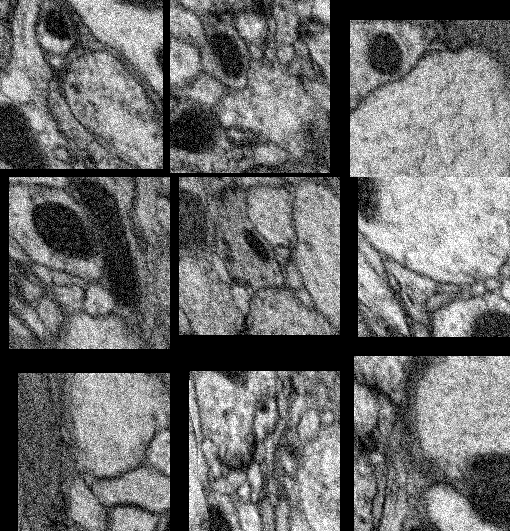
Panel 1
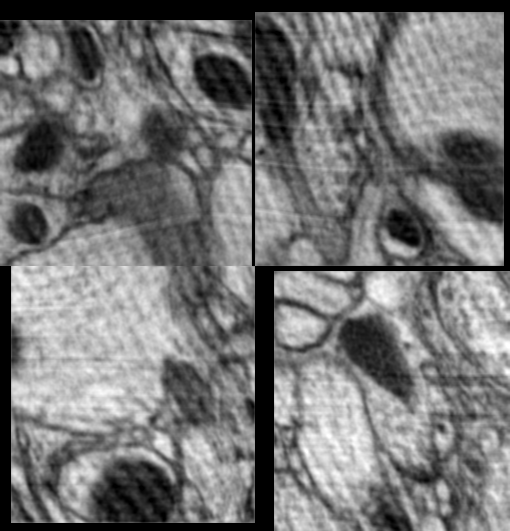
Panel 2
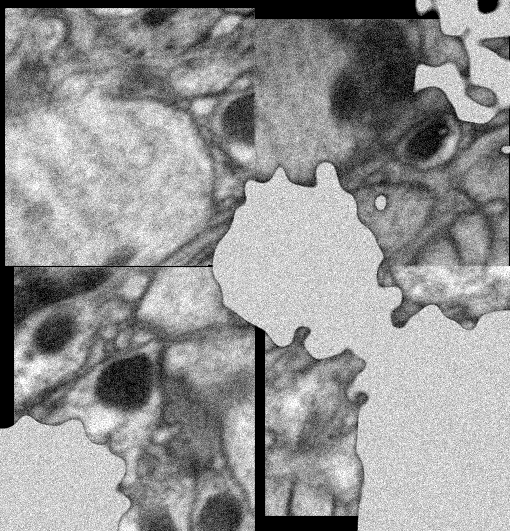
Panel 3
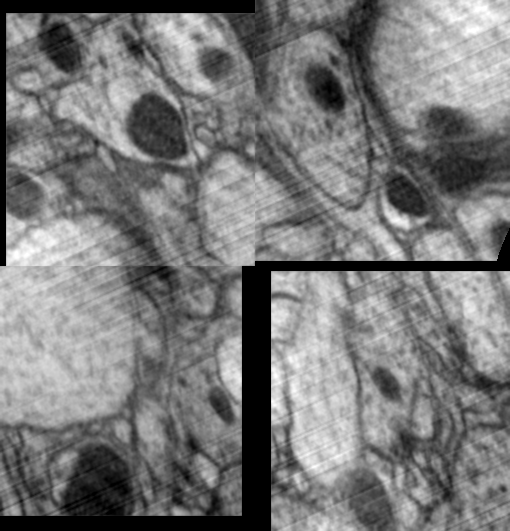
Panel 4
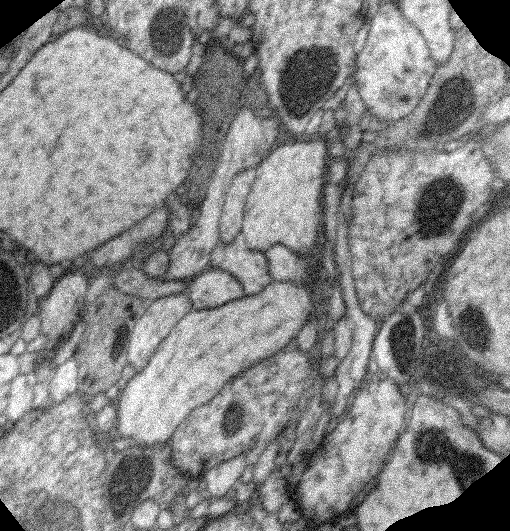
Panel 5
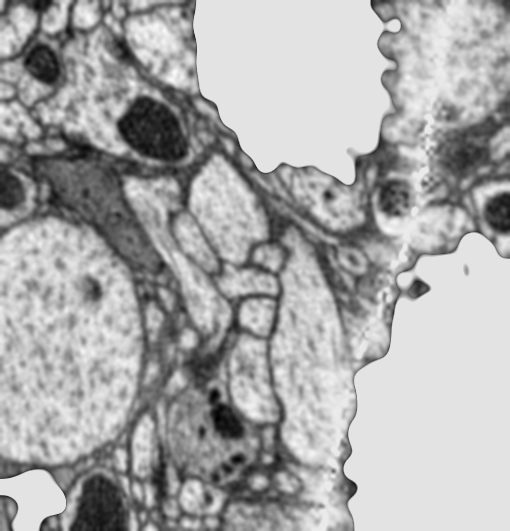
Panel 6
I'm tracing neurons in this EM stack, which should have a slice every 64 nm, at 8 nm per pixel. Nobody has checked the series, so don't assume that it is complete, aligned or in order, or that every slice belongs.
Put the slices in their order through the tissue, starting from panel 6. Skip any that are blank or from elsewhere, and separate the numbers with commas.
6, 5, 4, 3, 2, 1

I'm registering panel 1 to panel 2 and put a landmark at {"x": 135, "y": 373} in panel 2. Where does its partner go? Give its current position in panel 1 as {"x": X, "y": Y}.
{"x": 482, "y": 220}

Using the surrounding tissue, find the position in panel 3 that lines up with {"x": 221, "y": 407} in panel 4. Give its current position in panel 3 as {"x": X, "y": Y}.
{"x": 161, "y": 15}

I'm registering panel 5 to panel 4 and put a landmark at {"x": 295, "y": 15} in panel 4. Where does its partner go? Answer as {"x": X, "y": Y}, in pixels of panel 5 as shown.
{"x": 481, "y": 148}

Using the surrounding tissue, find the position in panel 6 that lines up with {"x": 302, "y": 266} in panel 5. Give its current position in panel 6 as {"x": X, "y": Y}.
{"x": 287, "y": 247}

